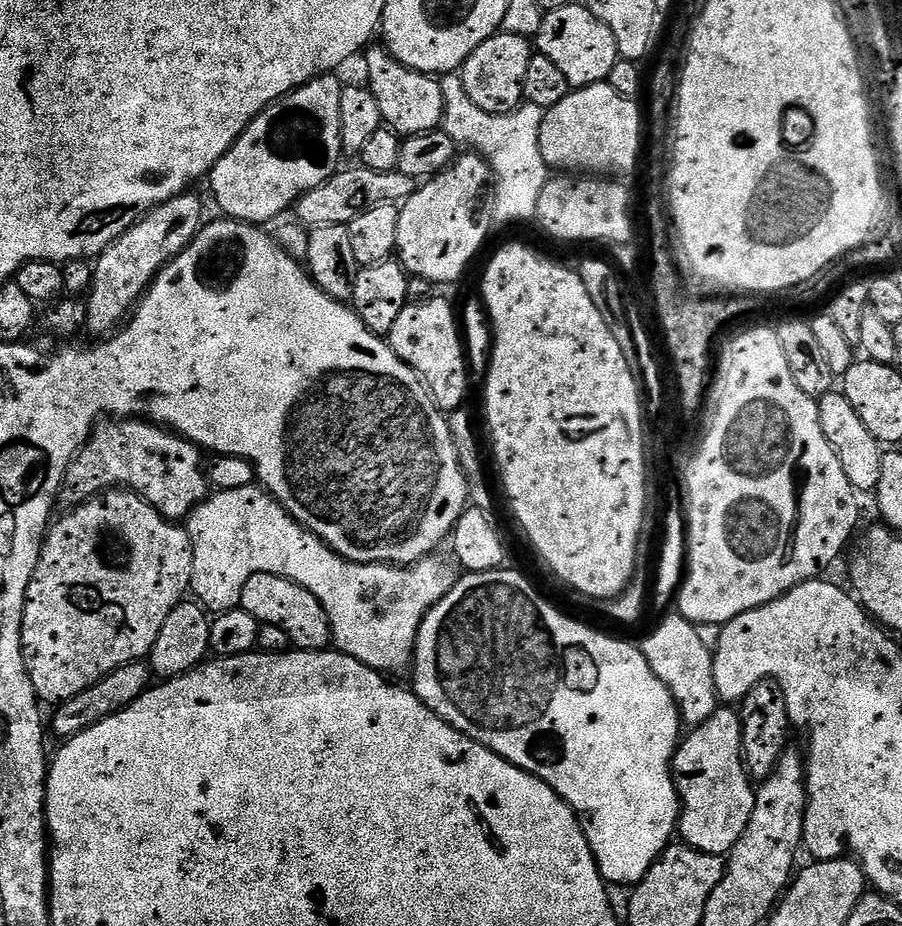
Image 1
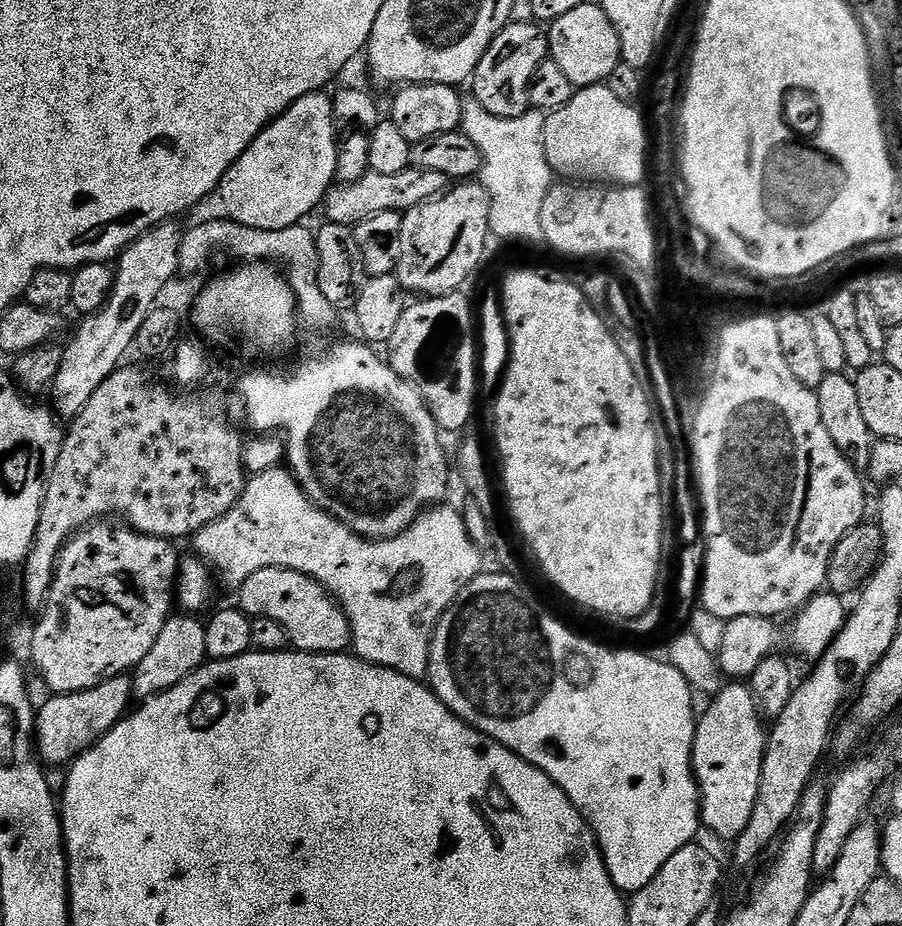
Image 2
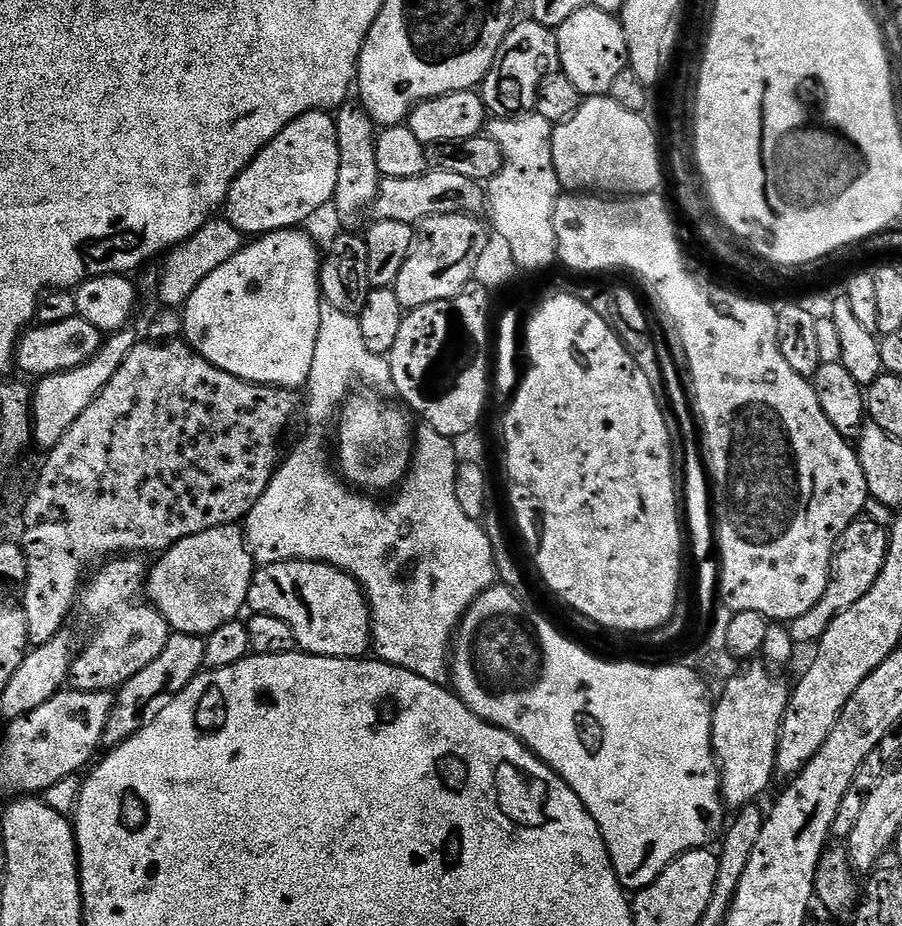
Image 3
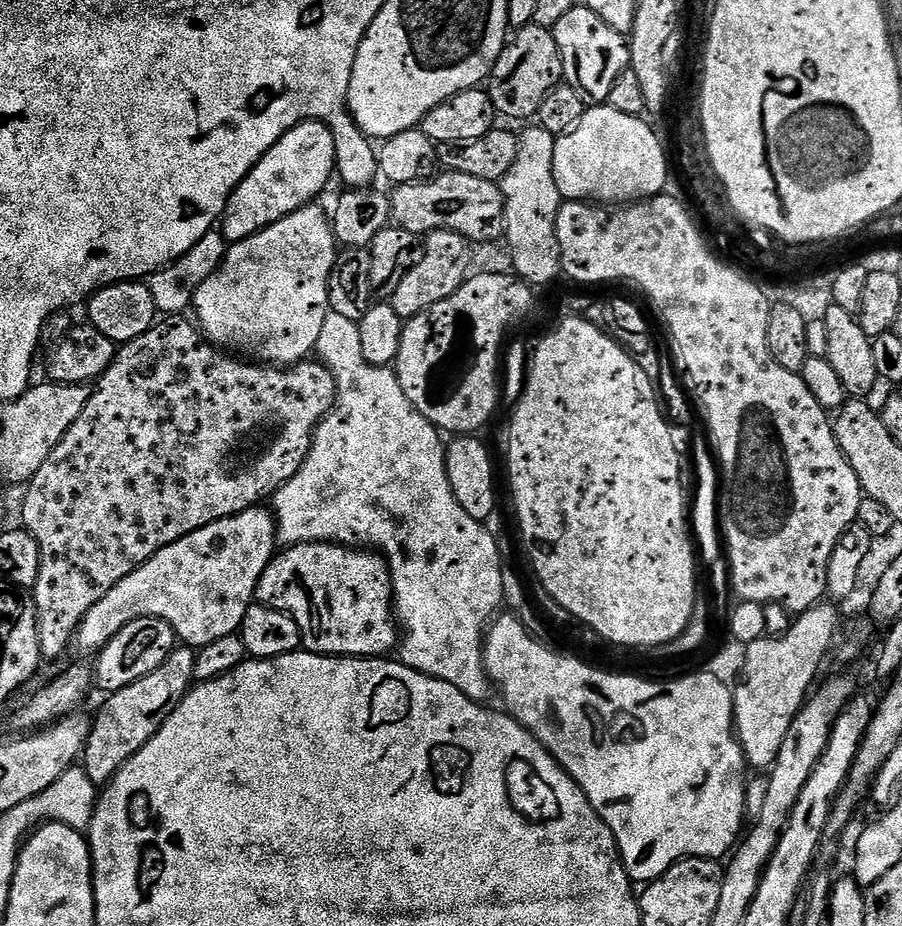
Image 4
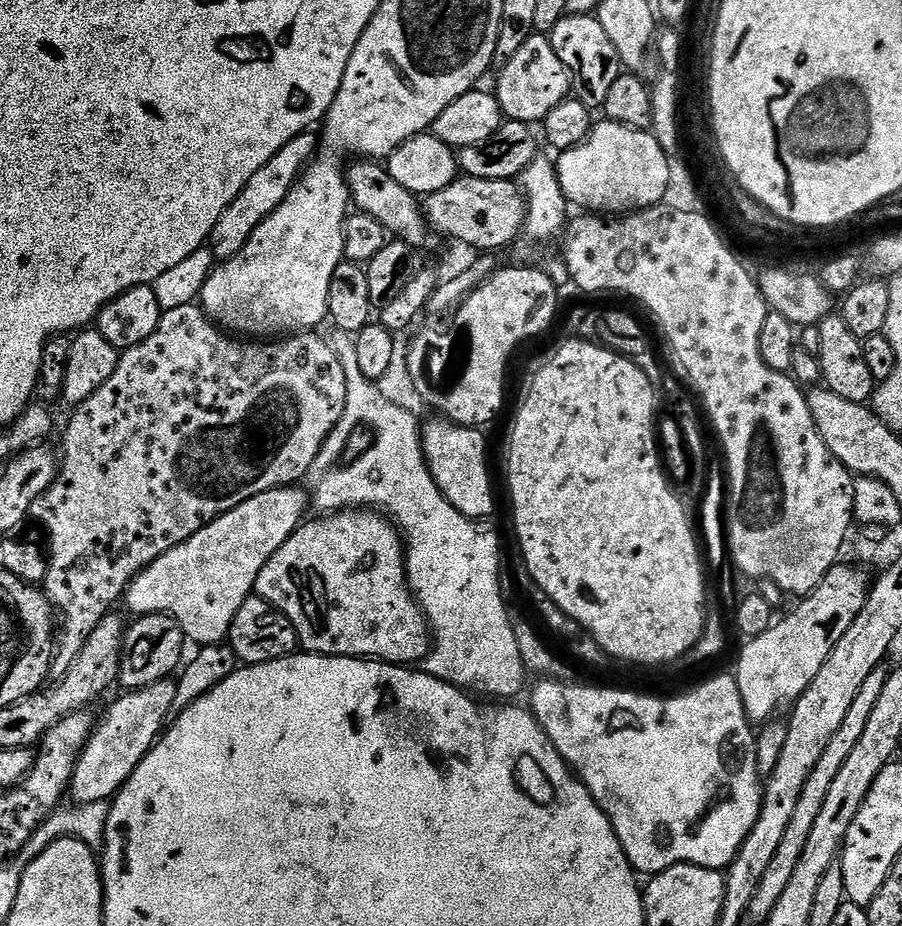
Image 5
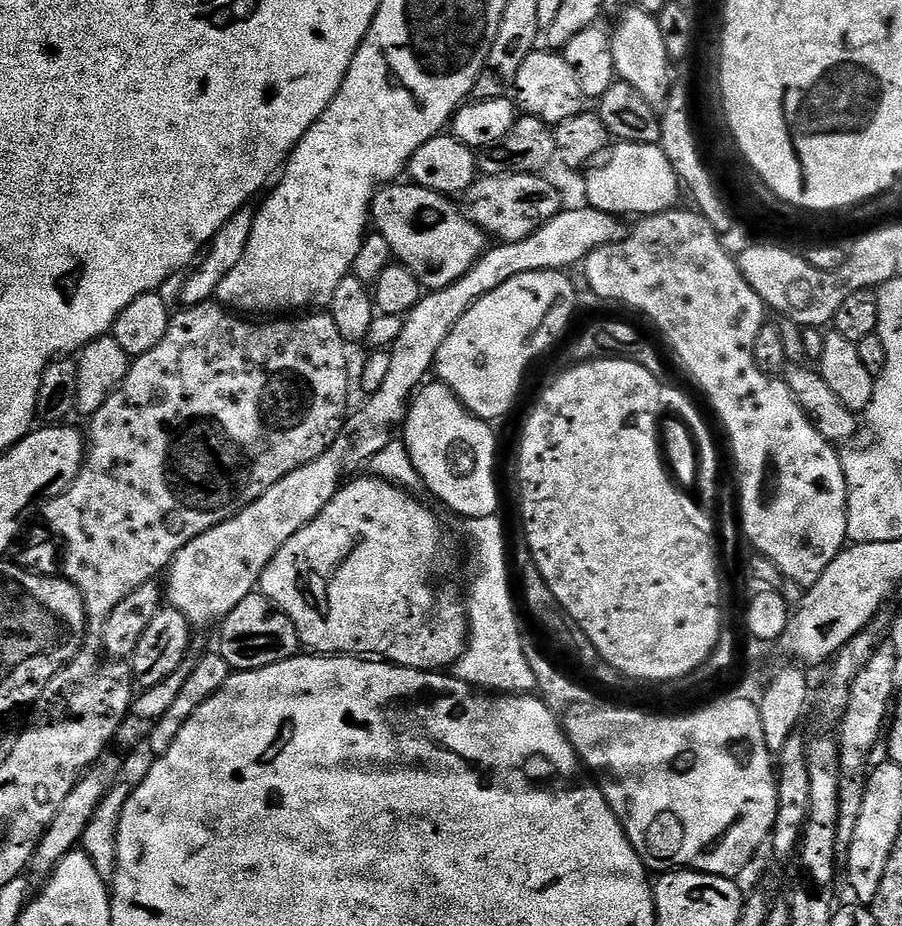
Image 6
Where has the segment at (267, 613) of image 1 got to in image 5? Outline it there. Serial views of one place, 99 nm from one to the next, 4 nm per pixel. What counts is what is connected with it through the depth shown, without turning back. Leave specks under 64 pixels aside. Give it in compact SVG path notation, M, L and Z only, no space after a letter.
M345 510L316 519L320 520L310 521L311 519L309 519L307 522L301 523L300 527L296 529L296 533L276 551L274 558L270 558L270 562L266 562L266 566L262 566L262 574L258 574L258 582L254 589L255 595L269 600L277 610L286 614L286 618L290 618L296 631L299 647L305 653L317 656L355 656L366 660L382 660L386 664L401 666L419 665L428 655L434 643L434 636L429 629L428 619L424 617L424 611L416 603L415 595L408 587L408 577L404 574L406 545L401 540L396 525L387 516L381 516L375 510Z

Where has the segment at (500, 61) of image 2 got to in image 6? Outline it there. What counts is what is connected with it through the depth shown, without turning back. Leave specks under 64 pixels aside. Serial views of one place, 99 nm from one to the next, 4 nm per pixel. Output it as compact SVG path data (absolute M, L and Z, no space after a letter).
M537 50L522 62L518 78L514 78L514 103L523 115L538 118L549 126L566 122L566 118L574 118L586 108L582 86L578 86L570 62L556 50Z

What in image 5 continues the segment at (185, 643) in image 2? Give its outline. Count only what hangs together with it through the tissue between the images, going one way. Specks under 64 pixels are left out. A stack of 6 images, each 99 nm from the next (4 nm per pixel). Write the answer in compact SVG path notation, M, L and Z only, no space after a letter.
M169 678L159 680L145 688L125 691L104 712L104 717L99 717L98 723L93 727L91 736L88 737L83 752L80 753L78 762L74 766L74 774L70 785L70 796L76 799L77 805L89 804L90 802L111 801L112 797L120 791L120 787L128 781L130 774L146 758L146 754L165 731L166 725L172 716L174 706L174 694L176 693L176 681Z

